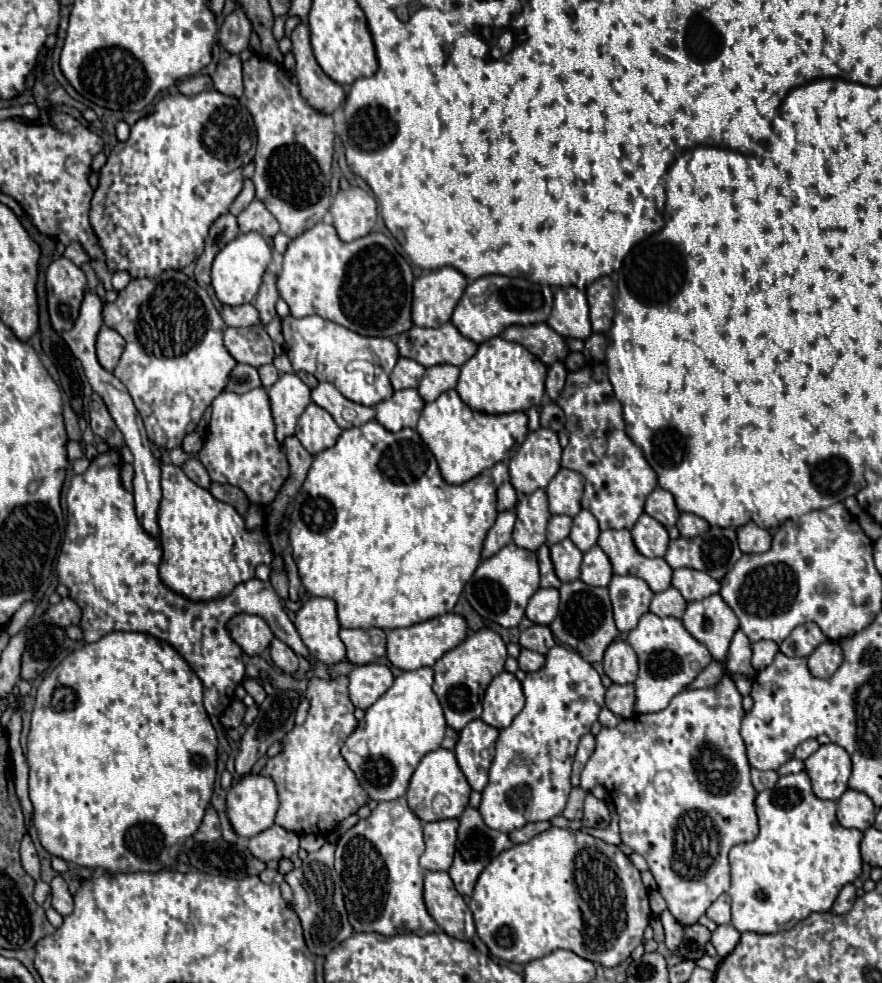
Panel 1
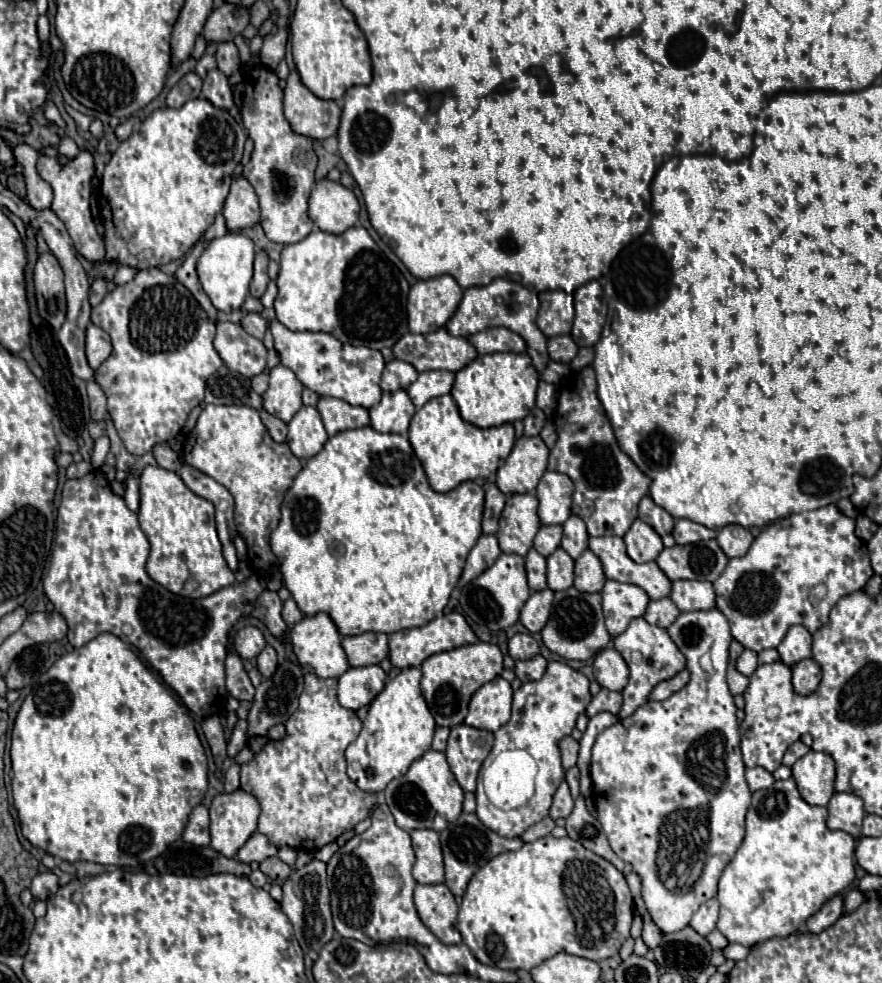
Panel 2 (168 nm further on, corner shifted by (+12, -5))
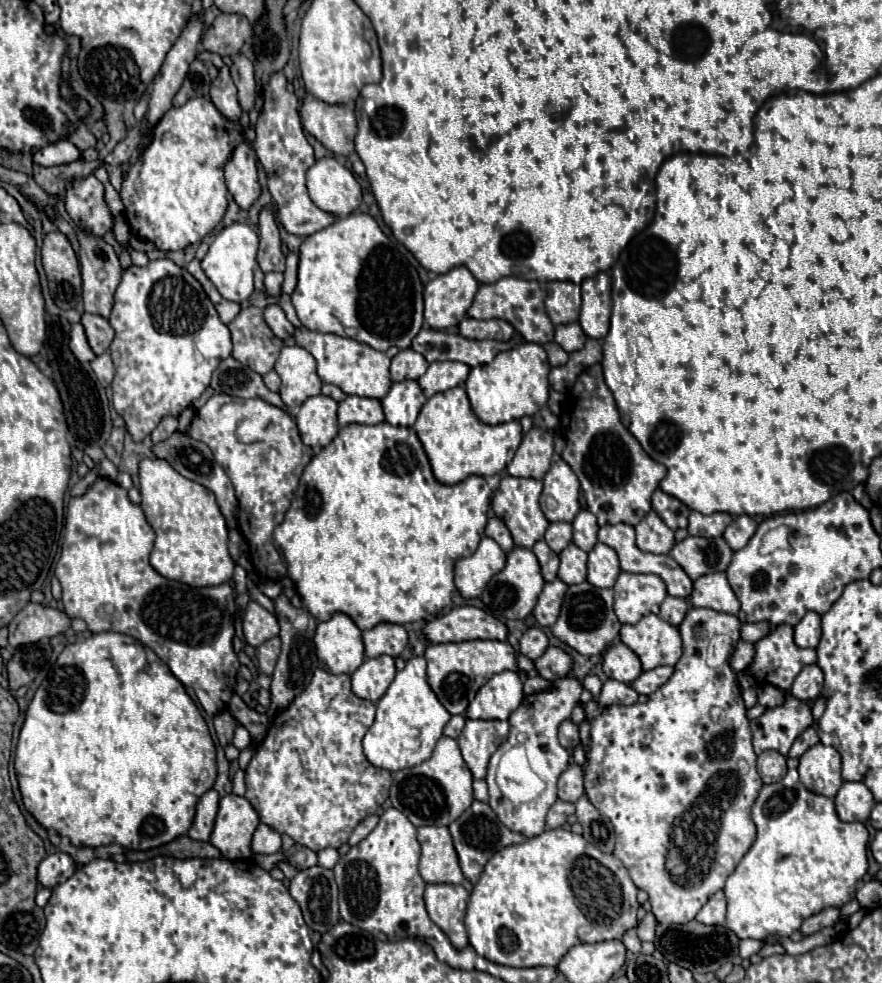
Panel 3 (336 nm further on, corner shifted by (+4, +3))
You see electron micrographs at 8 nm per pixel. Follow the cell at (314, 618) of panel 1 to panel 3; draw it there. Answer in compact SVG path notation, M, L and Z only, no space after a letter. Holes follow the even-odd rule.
M334 614L316 628L316 654L332 674L354 674L364 662L362 632L348 614Z

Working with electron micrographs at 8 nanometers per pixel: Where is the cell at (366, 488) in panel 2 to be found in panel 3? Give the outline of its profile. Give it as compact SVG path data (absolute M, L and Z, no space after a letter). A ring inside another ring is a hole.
M380 422L374 426L350 424L350 426L344 426L340 430L340 434L320 454L316 454L310 460L310 464L304 468L304 474L300 476L300 486L292 498L292 504L284 516L284 522L274 530L274 542L276 542L276 546L280 546L284 562L288 564L288 576L296 584L296 590L298 590L306 610L316 620L328 620L332 614L344 612L356 622L356 626L360 630L370 630L372 626L376 626L380 622L394 622L394 624L420 622L424 618L436 616L450 604L450 598L454 592L454 564L456 564L456 560L470 556L476 550L476 546L484 534L486 522L488 522L490 498L492 498L492 490L482 476L468 476L466 480L462 480L454 486L436 482L418 436L414 432L410 432L408 428L398 428L388 422Z

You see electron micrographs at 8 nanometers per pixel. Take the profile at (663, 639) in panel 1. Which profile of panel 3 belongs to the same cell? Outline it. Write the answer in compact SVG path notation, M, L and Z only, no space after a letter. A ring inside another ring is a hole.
M648 614L638 624L624 624L620 640L638 654L642 670L656 666L674 666L682 656L682 638L678 628L668 626L660 616Z

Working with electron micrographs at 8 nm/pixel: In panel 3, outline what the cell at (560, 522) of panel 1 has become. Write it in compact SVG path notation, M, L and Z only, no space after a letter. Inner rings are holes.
M554 522L548 526L544 540L556 554L560 554L572 542L572 526L568 522Z

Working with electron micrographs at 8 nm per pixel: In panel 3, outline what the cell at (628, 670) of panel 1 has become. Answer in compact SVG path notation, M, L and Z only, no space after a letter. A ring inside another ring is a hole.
M622 642L612 644L606 654L604 654L604 674L612 680L630 684L632 680L636 680L642 674L642 664L640 658Z

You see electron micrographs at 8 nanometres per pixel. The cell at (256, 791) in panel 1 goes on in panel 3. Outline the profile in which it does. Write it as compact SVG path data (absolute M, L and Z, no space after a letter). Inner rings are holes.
M228 794L220 800L210 844L216 846L228 860L252 858L254 852L250 848L250 842L258 824L260 818L250 802L242 796Z

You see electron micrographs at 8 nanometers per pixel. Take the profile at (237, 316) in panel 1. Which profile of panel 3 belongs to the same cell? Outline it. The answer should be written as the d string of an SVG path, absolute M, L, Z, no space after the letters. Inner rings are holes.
M268 304L266 310L264 310L264 318L266 318L266 324L272 328L272 332L278 338L286 340L286 338L290 338L294 334L294 326L288 322L284 310L278 304Z

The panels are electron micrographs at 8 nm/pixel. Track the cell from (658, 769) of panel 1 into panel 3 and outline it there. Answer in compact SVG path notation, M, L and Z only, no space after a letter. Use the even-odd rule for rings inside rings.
M710 608L688 610L680 624L684 654L676 662L670 680L652 692L646 704L606 706L590 722L590 754L582 766L586 796L600 814L610 818L616 832L614 856L622 860L636 888L648 894L652 914L660 924L684 924L694 920L704 902L708 902L716 890L724 888L726 878L756 838L750 808L762 788L762 780L756 772L756 754L752 750L746 706L740 698L740 686L730 666L710 668L706 664L708 642L718 634L730 634L732 640L740 640L740 620L732 614ZM712 706L726 710L724 722L716 724L710 720L708 712ZM718 778L736 778L736 784L722 788L710 786Z

